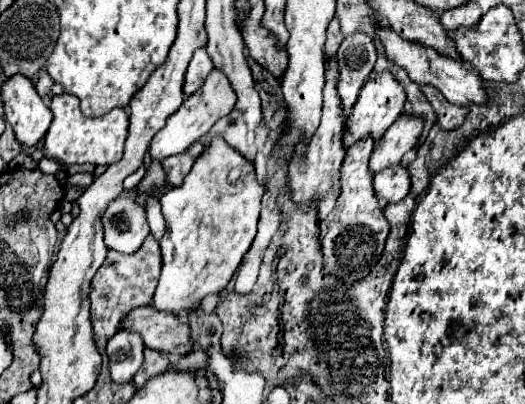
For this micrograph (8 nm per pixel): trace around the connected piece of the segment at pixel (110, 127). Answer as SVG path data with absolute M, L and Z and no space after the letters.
M72 94L52 96L50 110L54 114L48 132L44 134L44 154L48 158L60 160L68 166L78 164L94 164L94 166L108 166L122 158L124 142L128 134L128 114L124 108L110 110L100 118L86 118L78 108L78 98Z

